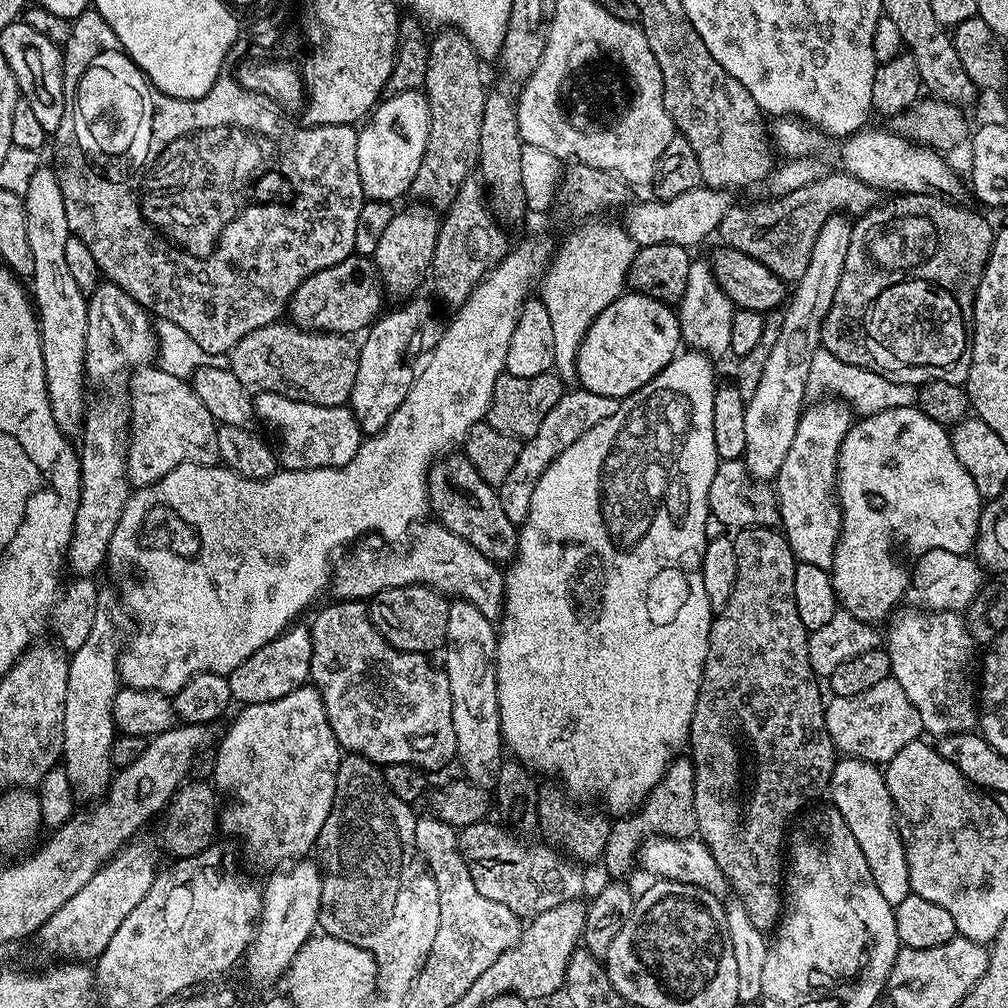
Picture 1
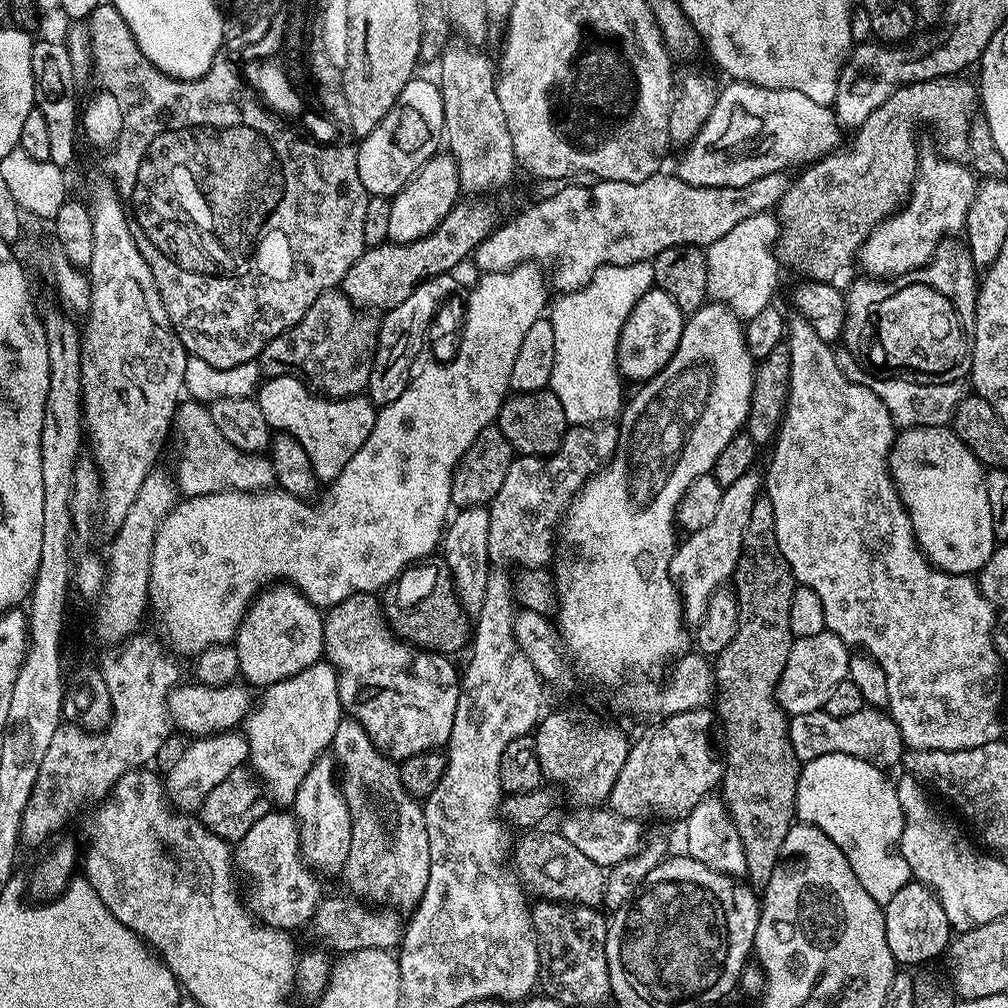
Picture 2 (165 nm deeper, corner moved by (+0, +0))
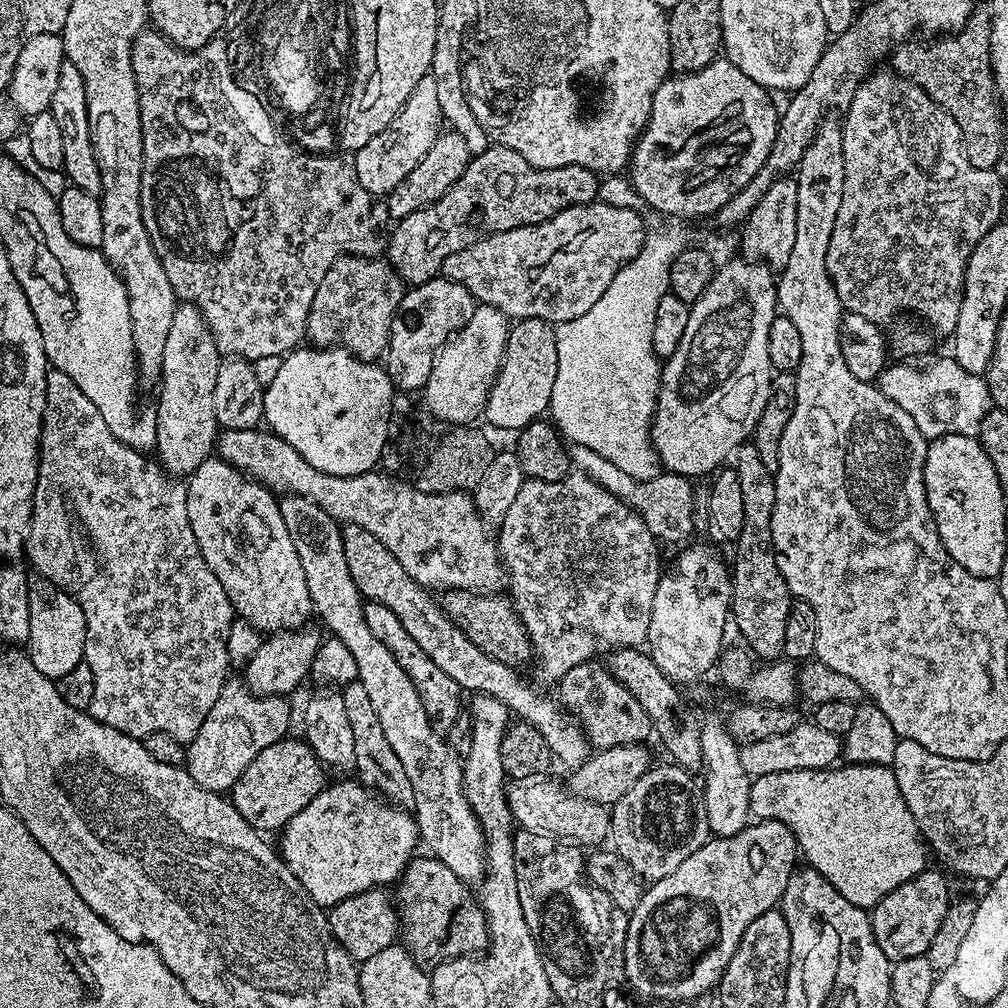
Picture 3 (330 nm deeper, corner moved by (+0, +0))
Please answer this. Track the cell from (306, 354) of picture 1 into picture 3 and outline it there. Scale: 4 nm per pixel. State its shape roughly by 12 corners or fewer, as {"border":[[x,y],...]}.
{"border":[[338,258],[307,339],[360,360],[387,353],[405,291],[387,259]]}

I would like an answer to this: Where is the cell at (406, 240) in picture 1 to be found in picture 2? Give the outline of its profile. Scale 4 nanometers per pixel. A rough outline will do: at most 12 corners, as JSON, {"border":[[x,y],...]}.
{"border":[[452,155],[432,156],[391,197],[389,241],[430,234],[461,196]]}

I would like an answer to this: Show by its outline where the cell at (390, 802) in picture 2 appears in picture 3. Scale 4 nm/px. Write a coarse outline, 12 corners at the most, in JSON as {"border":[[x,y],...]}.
{"border":[[343,685],[359,783],[411,805],[398,762],[366,689]]}

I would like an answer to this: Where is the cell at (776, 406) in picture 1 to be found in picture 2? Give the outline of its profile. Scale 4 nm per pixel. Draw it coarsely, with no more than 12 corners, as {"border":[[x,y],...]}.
{"border":[[751,470],[723,487],[715,517],[677,543],[670,564],[695,626],[736,575],[762,494]]}

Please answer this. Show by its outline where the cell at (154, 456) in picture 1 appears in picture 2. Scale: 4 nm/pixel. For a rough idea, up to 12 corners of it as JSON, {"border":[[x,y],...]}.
{"border":[[201,401],[177,407],[185,497],[262,492],[271,459],[226,442]]}

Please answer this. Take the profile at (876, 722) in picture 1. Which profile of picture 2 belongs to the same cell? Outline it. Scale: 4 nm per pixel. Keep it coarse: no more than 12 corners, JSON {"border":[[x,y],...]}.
{"border":[[887,711],[788,721],[801,762],[850,754],[888,770],[906,752]]}

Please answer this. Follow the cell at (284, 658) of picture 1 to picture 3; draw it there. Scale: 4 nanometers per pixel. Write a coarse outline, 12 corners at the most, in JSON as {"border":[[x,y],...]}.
{"border":[[219,458],[186,514],[233,613],[261,634],[313,615],[279,499]]}

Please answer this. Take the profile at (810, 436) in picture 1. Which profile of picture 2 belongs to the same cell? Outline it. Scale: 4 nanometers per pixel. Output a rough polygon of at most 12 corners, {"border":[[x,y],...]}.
{"border":[[786,320],[766,495],[909,749],[1001,739],[997,609],[925,558],[898,429]]}

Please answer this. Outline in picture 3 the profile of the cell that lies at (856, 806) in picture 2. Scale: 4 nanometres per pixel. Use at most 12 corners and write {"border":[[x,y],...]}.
{"border":[[891,767],[755,777],[757,821],[871,910],[925,871]]}

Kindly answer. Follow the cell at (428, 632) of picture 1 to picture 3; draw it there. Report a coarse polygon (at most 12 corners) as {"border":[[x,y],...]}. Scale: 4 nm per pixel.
{"border":[[449,588],[440,607],[490,658],[521,666],[532,643],[511,599]]}

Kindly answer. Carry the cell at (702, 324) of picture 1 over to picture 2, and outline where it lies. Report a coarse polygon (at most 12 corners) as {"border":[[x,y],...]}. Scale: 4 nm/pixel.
{"border":[[772,212],[706,249],[706,286],[747,322],[773,303],[782,265]]}

